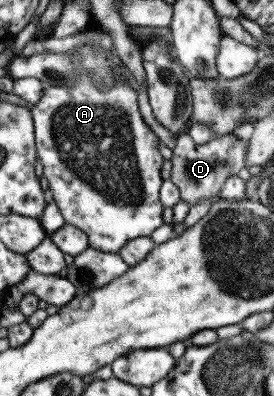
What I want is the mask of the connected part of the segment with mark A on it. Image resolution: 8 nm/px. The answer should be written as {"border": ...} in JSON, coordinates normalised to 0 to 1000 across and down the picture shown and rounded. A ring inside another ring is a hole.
{"border":[[[412,162],[398,182],[409,187],[398,225],[354,225],[318,182],[288,182],[266,215],[157,225],[150,250],[106,278],[131,394],[157,417],[153,439],[234,563],[288,576],[318,596],[325,626],[405,639],[423,639],[471,606],[547,598],[599,566],[588,545],[595,520],[577,497],[591,462],[577,354],[511,298],[493,225],[449,187],[427,182],[427,169],[449,167]]]}

